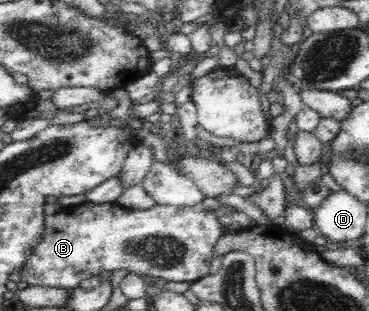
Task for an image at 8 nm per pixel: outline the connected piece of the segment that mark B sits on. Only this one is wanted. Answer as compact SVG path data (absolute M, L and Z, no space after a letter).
M85 202L75 207L66 207L54 215L44 216L42 242L37 244L22 270L21 280L32 286L62 287L78 291L82 280L102 271L125 268L129 273L172 282L195 283L210 274L210 264L218 254L215 246L224 236L224 225L218 219L220 213L198 202L192 206L166 206L156 204L148 210L124 208L114 202Z

